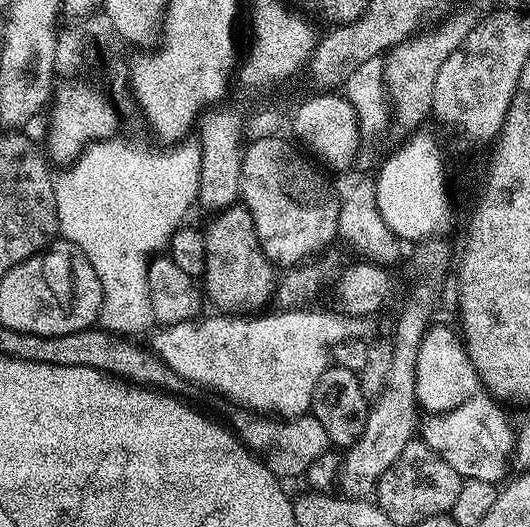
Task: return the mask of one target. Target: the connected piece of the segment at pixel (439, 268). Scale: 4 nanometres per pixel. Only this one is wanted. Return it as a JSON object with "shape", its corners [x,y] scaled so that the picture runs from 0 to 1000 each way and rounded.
{"shape":[[[815,452],[804,459],[791,459],[781,465],[783,480],[775,486],[775,501],[783,507],[783,524],[791,531],[798,531],[775,554],[775,564],[760,577],[760,586],[753,592],[753,609],[745,615],[745,639],[734,645],[734,670],[738,676],[736,698],[732,702],[732,717],[725,736],[713,753],[704,759],[692,784],[692,799],[689,801],[689,816],[670,833],[670,841],[653,852],[651,863],[643,873],[640,890],[640,909],[636,926],[649,943],[655,945],[692,945],[708,932],[708,920],[715,917],[719,899],[726,899],[726,892],[734,892],[734,884],[742,884],[742,877],[749,877],[749,869],[757,869],[757,854],[764,854],[764,846],[772,846],[775,835],[787,827],[787,797],[783,805],[783,782],[787,784],[787,769],[783,765],[783,704],[787,702],[787,664],[794,657],[794,641],[804,634],[809,620],[809,605],[806,607],[806,590],[821,577],[821,545],[828,539],[828,529],[843,516],[843,507],[853,507],[855,486],[851,493],[851,471],[828,452]]]}

